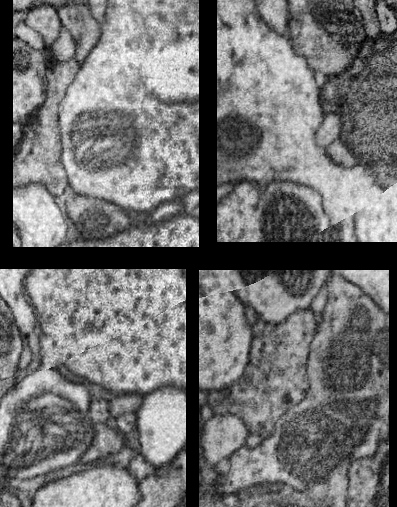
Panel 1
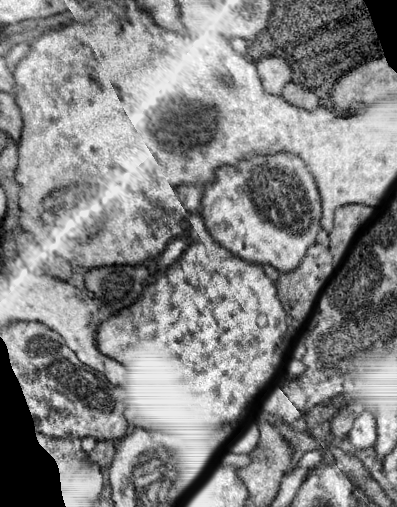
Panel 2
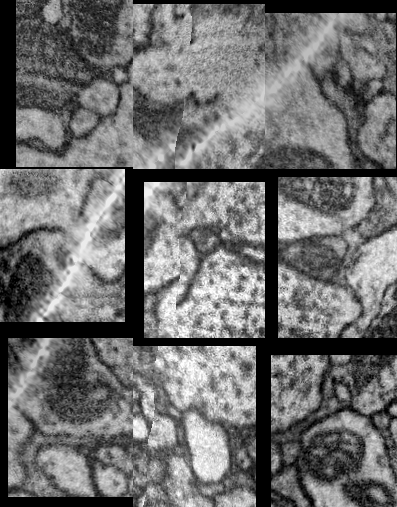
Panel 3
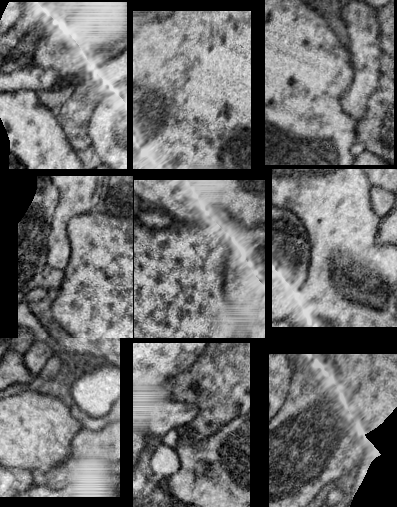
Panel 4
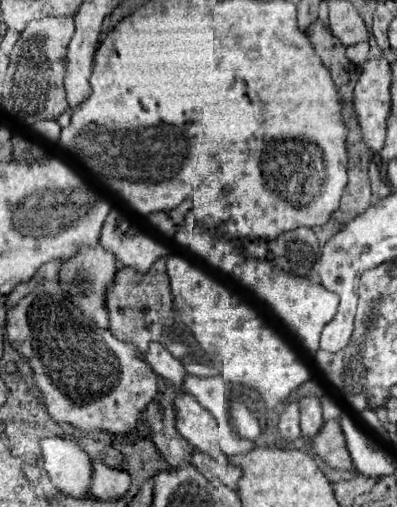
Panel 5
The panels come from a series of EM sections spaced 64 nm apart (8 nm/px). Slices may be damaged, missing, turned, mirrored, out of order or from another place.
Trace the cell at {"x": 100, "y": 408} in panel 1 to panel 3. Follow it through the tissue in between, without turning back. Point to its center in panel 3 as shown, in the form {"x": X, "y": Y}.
{"x": 290, "y": 452}

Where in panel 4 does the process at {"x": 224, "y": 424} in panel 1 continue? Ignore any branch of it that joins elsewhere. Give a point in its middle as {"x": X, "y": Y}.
{"x": 162, "y": 415}

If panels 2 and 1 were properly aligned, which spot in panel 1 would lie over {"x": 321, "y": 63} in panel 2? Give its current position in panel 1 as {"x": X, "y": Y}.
{"x": 379, "y": 132}

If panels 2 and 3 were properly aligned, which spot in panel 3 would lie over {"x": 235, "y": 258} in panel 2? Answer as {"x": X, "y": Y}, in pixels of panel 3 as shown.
{"x": 182, "y": 304}

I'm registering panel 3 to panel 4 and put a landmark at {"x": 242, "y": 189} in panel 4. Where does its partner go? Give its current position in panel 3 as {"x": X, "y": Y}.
{"x": 191, "y": 207}

